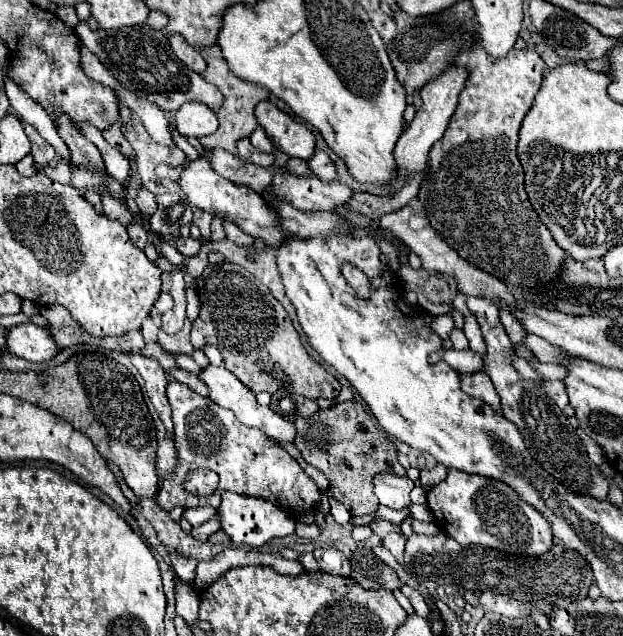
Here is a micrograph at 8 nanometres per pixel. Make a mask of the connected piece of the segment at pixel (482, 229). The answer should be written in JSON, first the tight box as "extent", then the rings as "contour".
{"extent":[419,34,567,292],"contour":[[[477,34],[477,44],[465,52],[457,52],[451,66],[465,68],[469,76],[463,92],[459,94],[459,104],[445,136],[429,152],[429,170],[419,188],[419,200],[425,216],[429,218],[431,228],[475,268],[485,270],[515,288],[529,288],[533,292],[537,288],[547,288],[547,282],[557,278],[557,268],[561,268],[561,260],[565,260],[567,252],[557,246],[551,232],[533,210],[523,184],[523,168],[517,158],[517,132],[521,120],[533,104],[535,94],[539,92],[545,64],[533,50],[527,48],[511,50],[501,60],[493,60],[481,48]]]}

